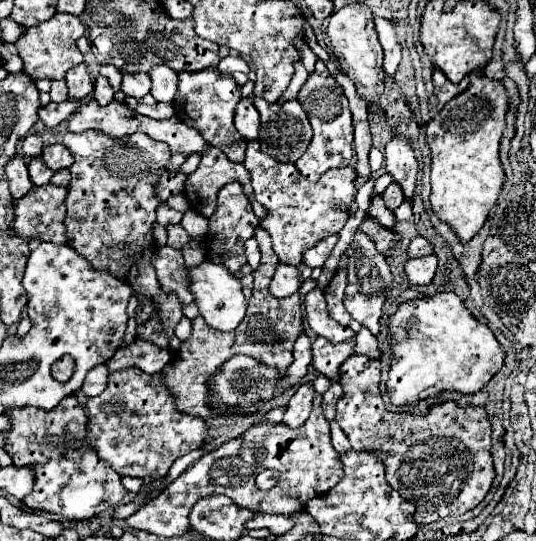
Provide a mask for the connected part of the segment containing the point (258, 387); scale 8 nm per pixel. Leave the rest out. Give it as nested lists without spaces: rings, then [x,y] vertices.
[[[301,332],[301,336],[295,340],[295,360],[293,364],[287,368],[287,372],[281,376],[281,374],[273,374],[273,368],[267,368],[263,364],[259,364],[255,358],[249,358],[249,356],[233,356],[231,360],[227,360],[223,364],[223,368],[217,372],[217,376],[213,378],[213,394],[209,396],[209,404],[227,404],[227,406],[233,406],[237,408],[237,412],[253,412],[257,410],[257,404],[259,402],[265,402],[269,400],[271,396],[283,392],[285,388],[301,382],[301,378],[307,374],[307,366],[311,364],[313,360],[313,354],[311,354],[311,338]]]

